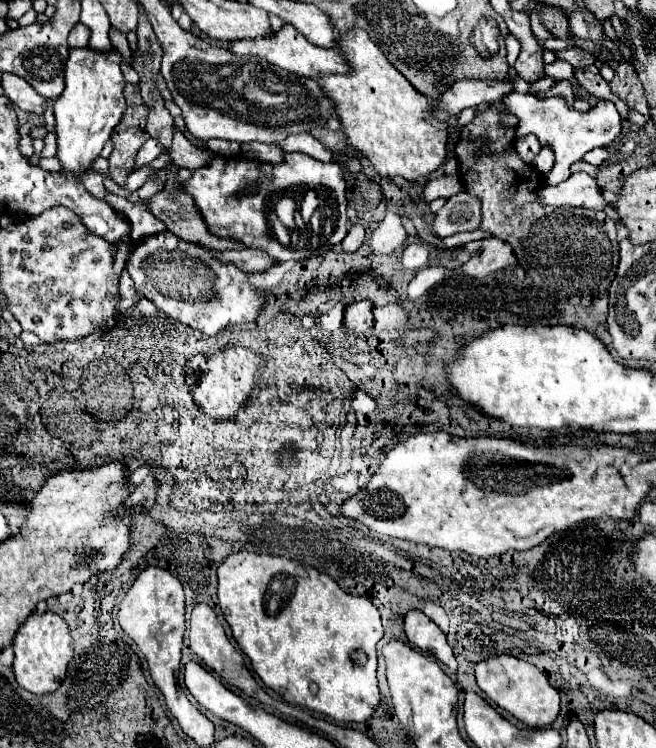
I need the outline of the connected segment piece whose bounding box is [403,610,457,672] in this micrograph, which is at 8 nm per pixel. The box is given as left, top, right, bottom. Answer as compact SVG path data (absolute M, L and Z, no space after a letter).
M411 610L405 614L403 624L405 624L405 634L411 644L415 644L417 648L425 652L431 652L437 660L441 660L453 672L457 670L457 660L453 656L453 650L447 644L445 634L433 620L429 620L421 610Z

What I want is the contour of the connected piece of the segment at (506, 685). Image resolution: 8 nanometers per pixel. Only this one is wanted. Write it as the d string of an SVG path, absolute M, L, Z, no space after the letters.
M493 656L475 664L477 686L511 716L529 728L547 728L559 714L559 692L547 682L547 678L529 662L515 656Z

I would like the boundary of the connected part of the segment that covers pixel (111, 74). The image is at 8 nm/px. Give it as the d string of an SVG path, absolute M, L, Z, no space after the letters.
M89 46L71 48L65 62L65 90L53 102L55 110L55 132L57 132L57 158L63 164L65 174L79 176L89 170L89 164L99 156L103 144L111 138L113 128L121 122L125 114L125 78L121 72L123 56L117 48L97 52Z

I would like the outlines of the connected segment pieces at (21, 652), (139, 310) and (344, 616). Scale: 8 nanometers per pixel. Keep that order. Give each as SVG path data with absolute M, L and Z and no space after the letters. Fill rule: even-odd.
M43 612L43 614L31 614L17 630L13 638L13 650L15 650L15 660L13 660L13 672L25 690L33 694L47 694L55 692L65 674L67 674L67 664L71 662L71 636L67 622L53 614L53 612Z
M141 298L141 300L135 302L131 314L133 314L133 316L141 316L141 318L151 318L151 316L157 316L157 308L155 308L153 302Z
M249 550L227 556L217 568L217 578L217 596L223 616L233 630L233 638L249 656L255 674L265 686L281 694L289 704L321 712L337 722L363 722L375 712L381 698L375 678L375 646L383 636L383 626L379 610L369 598L347 594L329 574L319 572L313 566ZM311 682L319 688L309 688Z

